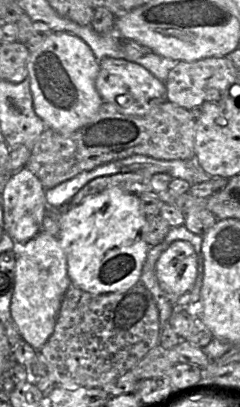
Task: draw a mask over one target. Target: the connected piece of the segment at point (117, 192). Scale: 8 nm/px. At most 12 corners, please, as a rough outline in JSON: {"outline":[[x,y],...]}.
{"outline":[[111,187],[58,218],[71,284],[140,282],[150,246],[137,195]]}

